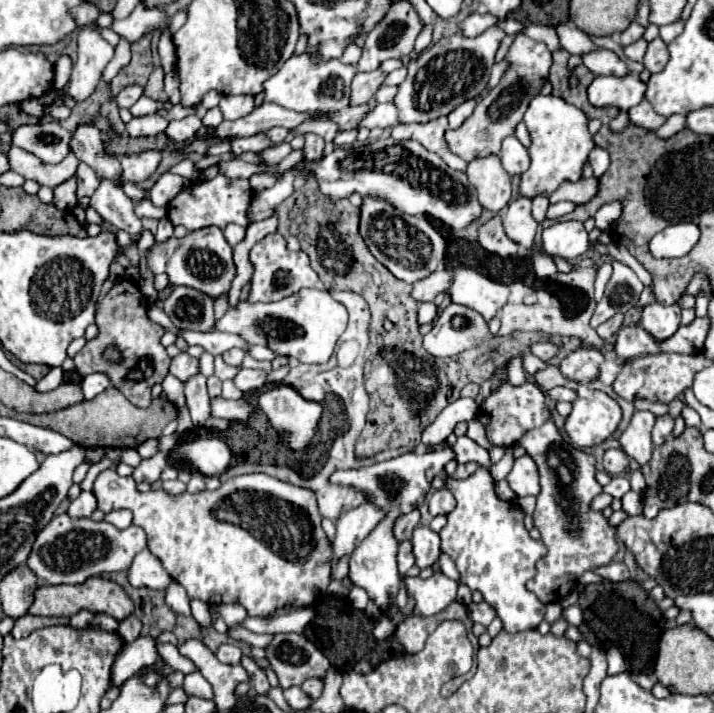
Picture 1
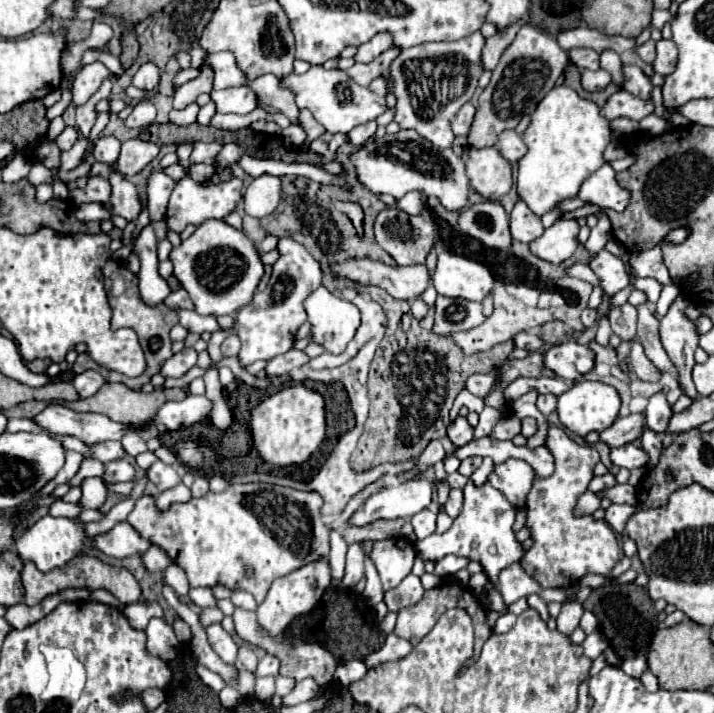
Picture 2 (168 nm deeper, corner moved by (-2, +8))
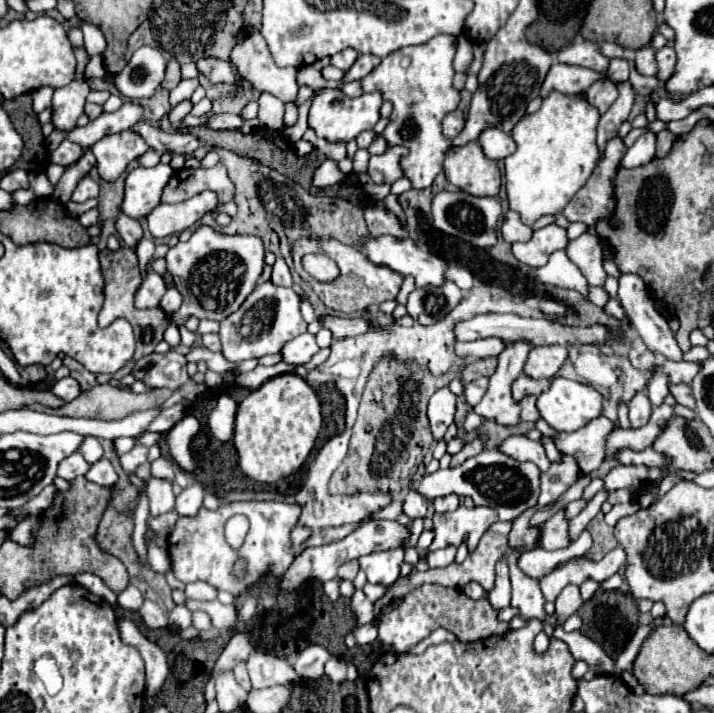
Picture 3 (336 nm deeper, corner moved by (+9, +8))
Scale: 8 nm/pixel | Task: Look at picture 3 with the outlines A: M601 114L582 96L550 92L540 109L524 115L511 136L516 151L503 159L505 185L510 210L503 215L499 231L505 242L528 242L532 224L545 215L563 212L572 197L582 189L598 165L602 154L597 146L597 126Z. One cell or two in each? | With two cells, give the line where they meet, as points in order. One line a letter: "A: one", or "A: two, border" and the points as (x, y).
A: two, border (510, 210), (514, 209), (522, 221), (530, 226)

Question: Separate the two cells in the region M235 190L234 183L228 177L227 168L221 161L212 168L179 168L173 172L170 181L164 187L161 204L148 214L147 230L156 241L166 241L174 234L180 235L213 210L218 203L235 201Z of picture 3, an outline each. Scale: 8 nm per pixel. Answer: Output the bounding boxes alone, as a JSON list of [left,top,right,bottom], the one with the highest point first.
[[161,162,236,204],[147,191,218,241]]

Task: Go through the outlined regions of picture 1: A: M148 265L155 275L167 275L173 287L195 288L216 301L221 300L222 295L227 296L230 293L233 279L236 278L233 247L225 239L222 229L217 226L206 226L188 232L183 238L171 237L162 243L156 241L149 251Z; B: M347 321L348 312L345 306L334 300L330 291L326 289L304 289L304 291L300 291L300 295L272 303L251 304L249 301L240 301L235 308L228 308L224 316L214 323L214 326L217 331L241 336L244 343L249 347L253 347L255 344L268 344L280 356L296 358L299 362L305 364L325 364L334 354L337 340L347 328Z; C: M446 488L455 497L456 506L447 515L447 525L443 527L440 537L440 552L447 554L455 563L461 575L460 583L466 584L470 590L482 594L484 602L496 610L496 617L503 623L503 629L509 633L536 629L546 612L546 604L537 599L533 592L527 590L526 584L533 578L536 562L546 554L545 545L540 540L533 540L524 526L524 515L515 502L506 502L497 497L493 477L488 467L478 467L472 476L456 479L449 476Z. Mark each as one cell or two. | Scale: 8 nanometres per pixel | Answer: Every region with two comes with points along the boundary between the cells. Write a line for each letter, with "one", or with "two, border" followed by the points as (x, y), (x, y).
A: one
B: one
C: one

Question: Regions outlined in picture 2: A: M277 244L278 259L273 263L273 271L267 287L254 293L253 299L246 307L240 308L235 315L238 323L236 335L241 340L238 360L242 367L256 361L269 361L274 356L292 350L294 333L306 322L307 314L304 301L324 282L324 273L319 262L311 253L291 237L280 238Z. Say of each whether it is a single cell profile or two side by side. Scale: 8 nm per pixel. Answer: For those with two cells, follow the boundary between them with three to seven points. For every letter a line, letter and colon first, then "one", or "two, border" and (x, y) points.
A: one

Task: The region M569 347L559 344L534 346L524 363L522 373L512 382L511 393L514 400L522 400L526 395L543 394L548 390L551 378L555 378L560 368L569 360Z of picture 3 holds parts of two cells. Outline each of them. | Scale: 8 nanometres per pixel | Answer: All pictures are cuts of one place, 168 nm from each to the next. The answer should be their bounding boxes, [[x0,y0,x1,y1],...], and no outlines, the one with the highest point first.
[[522,344,569,381],[512,373,549,401]]

